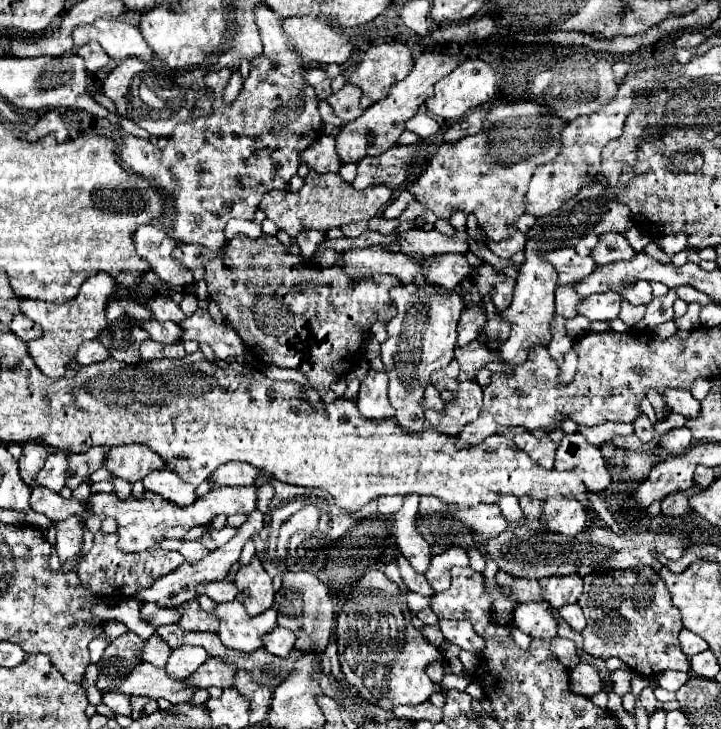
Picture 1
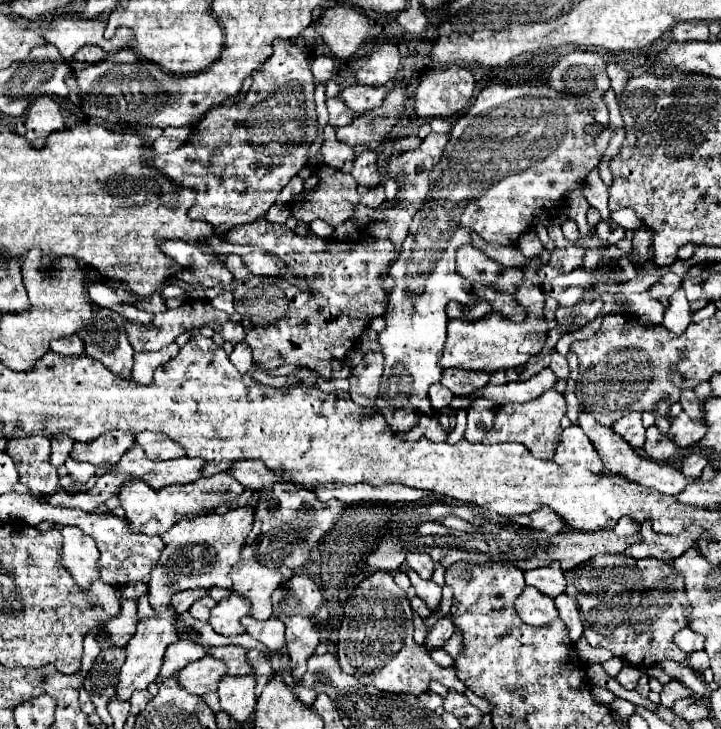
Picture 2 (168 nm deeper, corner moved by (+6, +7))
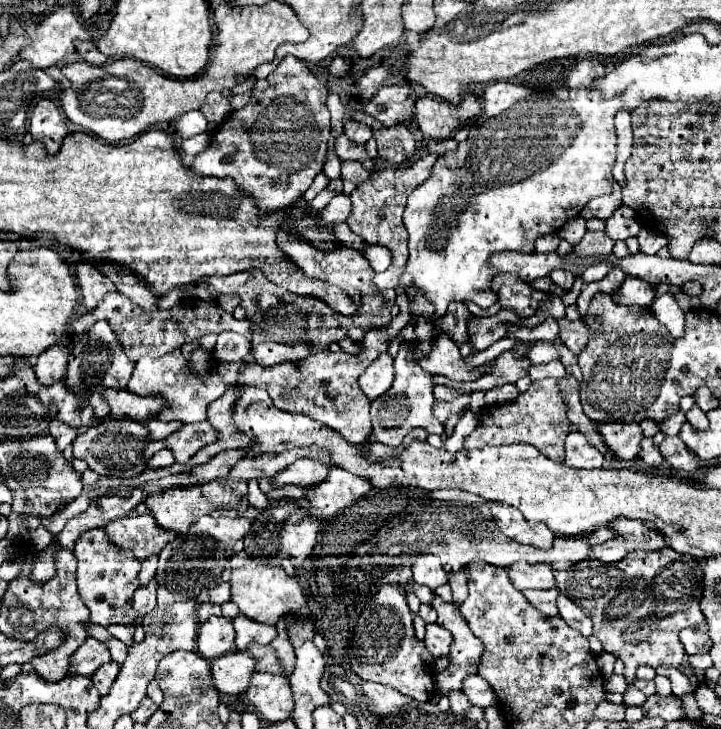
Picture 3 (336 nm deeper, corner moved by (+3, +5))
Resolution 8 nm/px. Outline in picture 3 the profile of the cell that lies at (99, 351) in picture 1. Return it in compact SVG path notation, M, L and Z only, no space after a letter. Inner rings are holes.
M54 344L48 350L44 350L34 366L38 382L50 384L56 382L58 378L64 378L68 368L68 356L70 356L70 348L62 344Z

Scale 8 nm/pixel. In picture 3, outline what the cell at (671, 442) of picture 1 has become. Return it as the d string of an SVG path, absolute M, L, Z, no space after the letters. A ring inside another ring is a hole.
M644 438L644 440L642 440L642 450L640 450L638 456L640 456L640 458L646 462L646 466L650 466L650 468L656 468L656 466L660 466L660 464L664 462L662 452L660 452L658 446L654 446L652 438Z

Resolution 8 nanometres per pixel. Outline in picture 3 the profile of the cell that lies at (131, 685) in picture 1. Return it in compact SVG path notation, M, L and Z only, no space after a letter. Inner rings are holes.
M228 652L212 660L210 678L214 688L226 696L238 696L246 690L250 682L250 674L254 674L254 658L240 652Z

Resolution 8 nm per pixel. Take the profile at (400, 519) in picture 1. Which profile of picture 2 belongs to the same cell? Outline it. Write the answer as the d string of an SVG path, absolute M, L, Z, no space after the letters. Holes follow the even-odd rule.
M417 552L417 554L407 554L407 566L411 570L415 570L421 578L425 580L431 580L433 576L433 570L435 570L435 562L429 554L423 554L423 552Z

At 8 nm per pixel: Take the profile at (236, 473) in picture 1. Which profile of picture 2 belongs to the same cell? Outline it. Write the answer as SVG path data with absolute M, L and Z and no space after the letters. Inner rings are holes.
M239 460L231 464L229 470L245 488L253 490L267 490L277 482L289 482L287 476L275 476L275 472L269 472L269 468L259 460Z

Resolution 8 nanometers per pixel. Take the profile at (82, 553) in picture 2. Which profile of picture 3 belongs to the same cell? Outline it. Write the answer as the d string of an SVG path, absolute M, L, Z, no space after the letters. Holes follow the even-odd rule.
M100 528L100 530L88 530L76 540L74 556L78 560L78 570L76 570L78 592L90 610L90 622L100 626L136 622L136 614L130 606L130 598L138 588L140 562L134 558L134 554L122 554L122 550L114 550L104 530Z

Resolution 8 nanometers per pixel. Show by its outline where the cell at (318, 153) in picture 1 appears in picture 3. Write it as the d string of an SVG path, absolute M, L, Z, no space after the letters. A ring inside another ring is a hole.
M344 134L336 140L334 148L336 148L336 154L338 154L338 158L340 158L342 162L346 162L346 160L356 160L356 162L360 162L362 166L366 166L366 168L370 168L370 170L374 170L374 166L376 166L376 162L374 162L372 158L368 158L364 146L352 144Z

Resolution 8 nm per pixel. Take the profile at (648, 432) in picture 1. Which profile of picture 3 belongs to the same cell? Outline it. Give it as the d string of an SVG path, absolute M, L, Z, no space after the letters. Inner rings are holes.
M610 422L604 426L598 426L602 436L606 438L606 446L618 454L620 460L632 460L640 452L640 442L644 438L640 424L622 424L622 422Z

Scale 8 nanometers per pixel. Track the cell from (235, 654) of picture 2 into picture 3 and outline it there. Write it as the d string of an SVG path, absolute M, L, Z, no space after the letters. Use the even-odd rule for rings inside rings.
M250 646L246 648L246 652L256 658L256 672L272 672L272 674L282 672L280 662L270 646Z

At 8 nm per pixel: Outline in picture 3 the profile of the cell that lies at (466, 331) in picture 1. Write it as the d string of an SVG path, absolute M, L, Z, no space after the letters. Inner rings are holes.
M451 302L447 311L448 313L446 312L436 325L442 332L448 332L452 339L460 345L468 340L468 322L474 320L474 314L463 302Z

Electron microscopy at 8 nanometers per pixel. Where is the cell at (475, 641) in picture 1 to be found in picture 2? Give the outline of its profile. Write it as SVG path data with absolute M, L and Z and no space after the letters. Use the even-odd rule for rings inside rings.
M449 616L437 620L437 622L429 628L429 632L427 632L425 646L429 646L431 650L439 650L439 648L443 648L443 644L451 638L453 630L455 630L455 624L453 624L453 620L451 620Z

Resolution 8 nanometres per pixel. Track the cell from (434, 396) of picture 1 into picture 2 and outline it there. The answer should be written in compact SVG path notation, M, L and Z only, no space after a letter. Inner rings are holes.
M433 384L429 388L429 400L431 400L431 404L433 404L435 410L443 410L453 400L453 394L443 384Z

